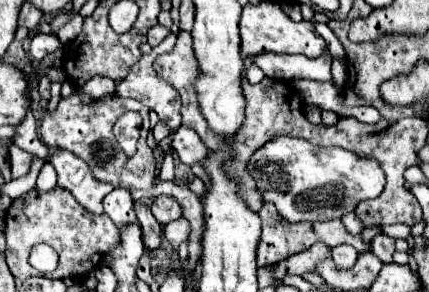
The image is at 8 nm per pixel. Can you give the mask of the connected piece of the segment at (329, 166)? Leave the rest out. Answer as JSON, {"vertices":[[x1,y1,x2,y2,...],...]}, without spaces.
{"vertices":[[278,136,260,150,252,154,248,160,248,172,256,180,258,192,262,194,264,202,272,202,278,210,278,214,286,222,304,222,304,220,334,220,348,212,352,212,358,202,376,198,384,188,384,172,380,170,378,162,372,158,358,158,356,154,344,150,344,148,318,148,302,138,290,138,290,136]]}

